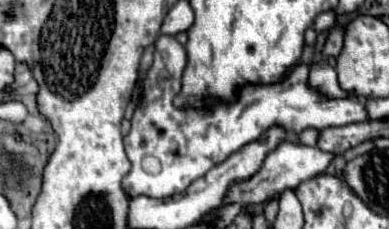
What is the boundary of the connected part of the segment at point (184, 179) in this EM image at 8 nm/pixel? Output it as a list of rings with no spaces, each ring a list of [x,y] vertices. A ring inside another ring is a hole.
[[[161,35],[155,43],[155,55],[153,55],[153,65],[145,77],[143,83],[143,99],[139,107],[135,109],[135,115],[131,119],[131,131],[123,139],[125,141],[125,153],[131,161],[131,171],[123,179],[123,189],[129,197],[137,195],[147,195],[147,197],[169,197],[175,193],[185,191],[195,179],[205,175],[211,167],[217,163],[223,163],[229,155],[239,151],[243,145],[255,141],[261,137],[263,131],[267,131],[271,125],[281,125],[289,133],[301,133],[303,129],[315,127],[315,129],[325,129],[325,127],[341,127],[341,125],[351,125],[351,123],[361,123],[369,119],[365,111],[365,101],[357,97],[341,97],[341,99],[329,99],[321,95],[315,89],[309,89],[307,77],[309,77],[309,67],[307,65],[297,65],[283,81],[273,83],[273,85],[247,85],[241,89],[239,99],[235,103],[219,103],[219,101],[209,101],[207,109],[187,109],[181,111],[173,105],[173,97],[181,89],[181,75],[187,67],[187,51],[185,47],[175,39],[175,37],[165,37]],[[145,157],[155,157],[159,161],[159,169],[147,169],[147,163],[143,163]]]

